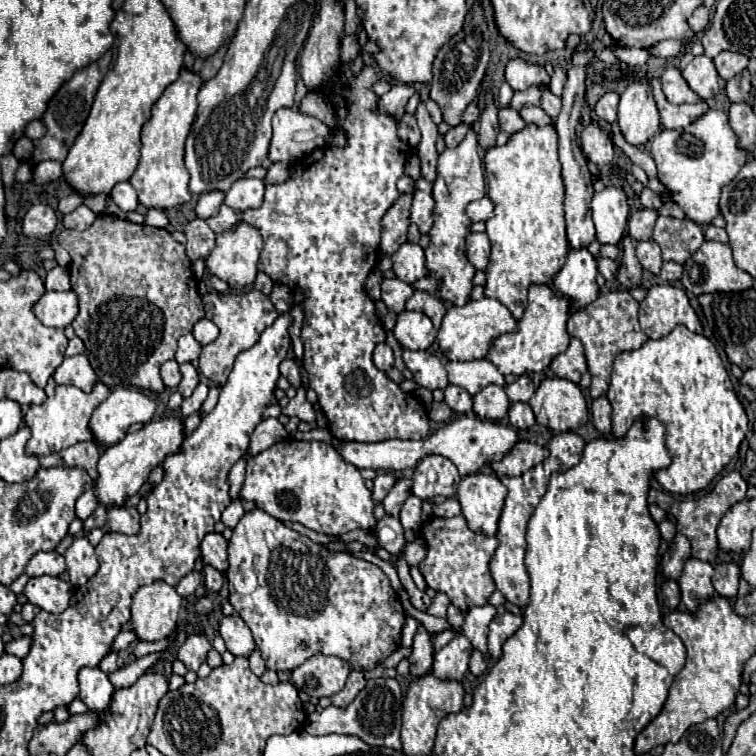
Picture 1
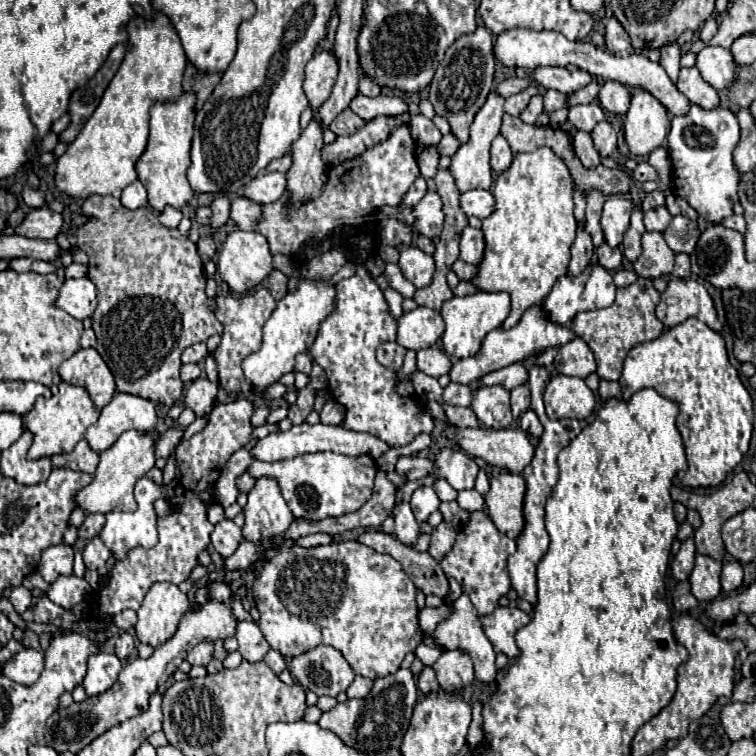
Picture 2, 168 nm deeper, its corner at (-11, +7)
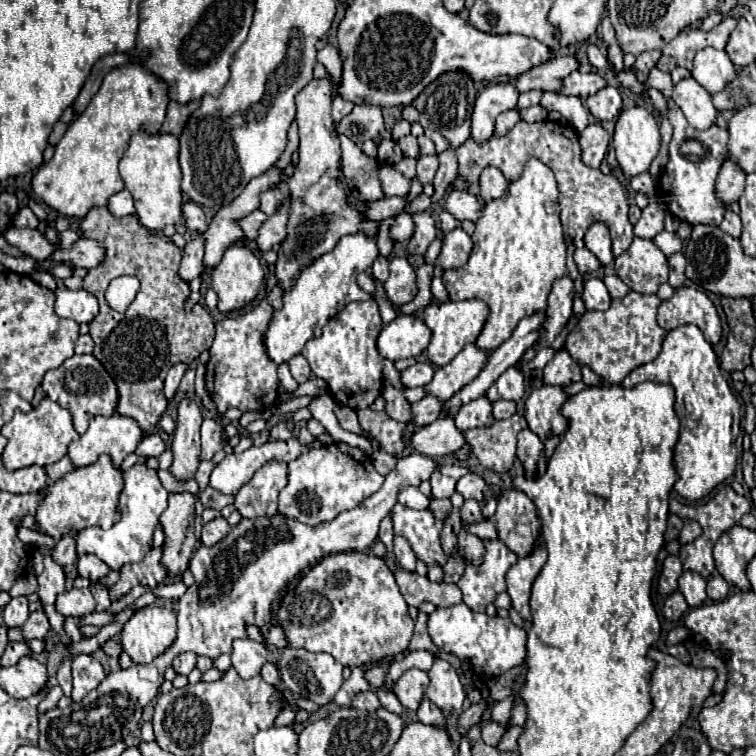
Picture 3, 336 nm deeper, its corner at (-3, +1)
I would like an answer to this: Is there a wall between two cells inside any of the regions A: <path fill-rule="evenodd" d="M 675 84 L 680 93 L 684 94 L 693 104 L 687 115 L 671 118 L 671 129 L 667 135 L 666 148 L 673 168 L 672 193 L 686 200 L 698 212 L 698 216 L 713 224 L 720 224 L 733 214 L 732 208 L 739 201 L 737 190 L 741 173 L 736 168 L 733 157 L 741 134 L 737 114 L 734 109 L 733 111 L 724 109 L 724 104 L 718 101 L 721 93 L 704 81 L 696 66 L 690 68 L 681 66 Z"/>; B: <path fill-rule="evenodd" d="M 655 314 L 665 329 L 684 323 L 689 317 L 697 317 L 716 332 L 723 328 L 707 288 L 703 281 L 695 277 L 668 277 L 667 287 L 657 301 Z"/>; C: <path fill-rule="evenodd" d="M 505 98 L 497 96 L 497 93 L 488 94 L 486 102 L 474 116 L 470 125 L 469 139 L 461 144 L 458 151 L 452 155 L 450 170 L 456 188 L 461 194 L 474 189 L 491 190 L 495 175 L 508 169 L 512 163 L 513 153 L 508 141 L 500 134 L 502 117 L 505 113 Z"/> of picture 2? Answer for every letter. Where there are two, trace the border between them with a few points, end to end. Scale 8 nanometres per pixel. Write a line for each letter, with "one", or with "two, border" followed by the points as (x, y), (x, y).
A: two, border (692, 104), (698, 104), (704, 108), (713, 108), (721, 104)
B: one
C: two, border (499, 133), (491, 141), (488, 151), (489, 164), (494, 175)

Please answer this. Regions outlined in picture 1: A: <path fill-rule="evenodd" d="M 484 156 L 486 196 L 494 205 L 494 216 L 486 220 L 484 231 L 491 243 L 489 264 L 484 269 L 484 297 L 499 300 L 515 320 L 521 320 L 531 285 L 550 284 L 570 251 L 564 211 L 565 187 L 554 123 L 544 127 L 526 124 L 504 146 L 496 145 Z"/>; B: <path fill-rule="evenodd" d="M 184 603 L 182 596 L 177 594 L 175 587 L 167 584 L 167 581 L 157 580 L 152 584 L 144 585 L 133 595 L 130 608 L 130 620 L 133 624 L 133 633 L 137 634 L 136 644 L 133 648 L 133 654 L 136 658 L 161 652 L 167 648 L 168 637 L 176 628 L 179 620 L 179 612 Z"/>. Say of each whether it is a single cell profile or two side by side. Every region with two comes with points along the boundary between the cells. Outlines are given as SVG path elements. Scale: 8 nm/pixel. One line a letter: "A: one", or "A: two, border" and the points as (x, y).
A: one
B: two, border (167, 639), (152, 641), (137, 641)

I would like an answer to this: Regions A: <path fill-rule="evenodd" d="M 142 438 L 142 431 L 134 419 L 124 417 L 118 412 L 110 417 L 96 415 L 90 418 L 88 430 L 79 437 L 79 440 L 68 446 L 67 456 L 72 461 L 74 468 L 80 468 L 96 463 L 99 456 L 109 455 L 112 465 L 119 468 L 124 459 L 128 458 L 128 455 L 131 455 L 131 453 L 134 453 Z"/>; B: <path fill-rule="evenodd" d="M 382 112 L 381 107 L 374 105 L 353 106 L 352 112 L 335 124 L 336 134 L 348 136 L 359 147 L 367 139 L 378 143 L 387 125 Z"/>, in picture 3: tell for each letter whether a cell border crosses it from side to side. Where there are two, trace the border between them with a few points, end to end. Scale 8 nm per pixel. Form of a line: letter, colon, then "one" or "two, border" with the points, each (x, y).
A: one
B: one

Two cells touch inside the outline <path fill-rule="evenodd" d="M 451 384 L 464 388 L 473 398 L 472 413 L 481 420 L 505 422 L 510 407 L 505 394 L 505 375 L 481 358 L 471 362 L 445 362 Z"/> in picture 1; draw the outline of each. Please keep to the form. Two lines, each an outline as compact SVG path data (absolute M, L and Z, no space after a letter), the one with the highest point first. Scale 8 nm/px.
M484 358L471 362L448 361L445 365L449 382L464 388L472 397L491 384L502 387L506 385L506 376Z
M491 384L482 388L473 398L472 413L481 417L481 420L505 422L510 407L509 399L505 394L505 387Z

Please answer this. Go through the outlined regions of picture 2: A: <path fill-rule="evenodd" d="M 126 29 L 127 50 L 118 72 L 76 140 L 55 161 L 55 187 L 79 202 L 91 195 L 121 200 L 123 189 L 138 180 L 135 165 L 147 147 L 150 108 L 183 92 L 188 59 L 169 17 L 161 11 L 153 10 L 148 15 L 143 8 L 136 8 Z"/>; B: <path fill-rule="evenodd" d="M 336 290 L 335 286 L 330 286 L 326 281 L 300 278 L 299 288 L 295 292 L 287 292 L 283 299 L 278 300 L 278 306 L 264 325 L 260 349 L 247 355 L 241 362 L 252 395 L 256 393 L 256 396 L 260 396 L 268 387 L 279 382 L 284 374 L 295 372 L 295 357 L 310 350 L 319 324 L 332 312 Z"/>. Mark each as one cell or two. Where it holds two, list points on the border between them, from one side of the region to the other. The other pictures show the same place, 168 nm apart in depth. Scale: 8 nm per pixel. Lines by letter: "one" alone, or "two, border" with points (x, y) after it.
A: one
B: one

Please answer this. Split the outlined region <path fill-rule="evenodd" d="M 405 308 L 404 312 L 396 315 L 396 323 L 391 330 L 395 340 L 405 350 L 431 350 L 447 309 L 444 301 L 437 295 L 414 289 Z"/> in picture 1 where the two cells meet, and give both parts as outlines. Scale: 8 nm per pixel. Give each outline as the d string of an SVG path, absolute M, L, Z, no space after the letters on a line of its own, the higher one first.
M416 289L407 299L405 308L409 311L422 312L422 314L428 316L436 329L441 327L441 322L447 309L444 306L444 301L439 299L437 295Z
M405 310L396 315L396 323L391 331L403 349L428 351L433 348L431 344L436 344L438 329L422 312Z

